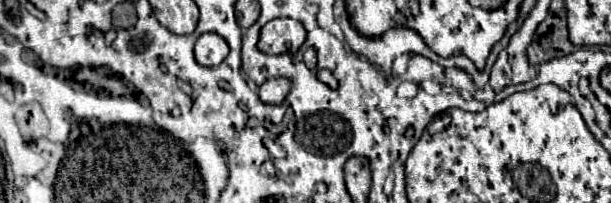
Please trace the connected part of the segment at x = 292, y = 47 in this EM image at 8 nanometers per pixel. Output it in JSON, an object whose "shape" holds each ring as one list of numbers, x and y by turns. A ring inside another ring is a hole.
{"shape":[[272,19,260,29,258,49,268,55,296,53,306,41,306,29,294,19]]}

